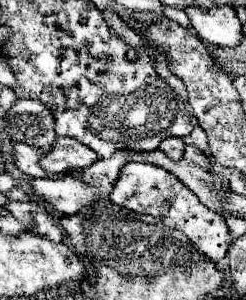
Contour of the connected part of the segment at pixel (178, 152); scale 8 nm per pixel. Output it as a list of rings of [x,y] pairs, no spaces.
[[[165,138],[159,148],[161,148],[169,158],[181,160],[181,158],[183,158],[183,152],[185,152],[185,142],[183,142],[183,138]]]

